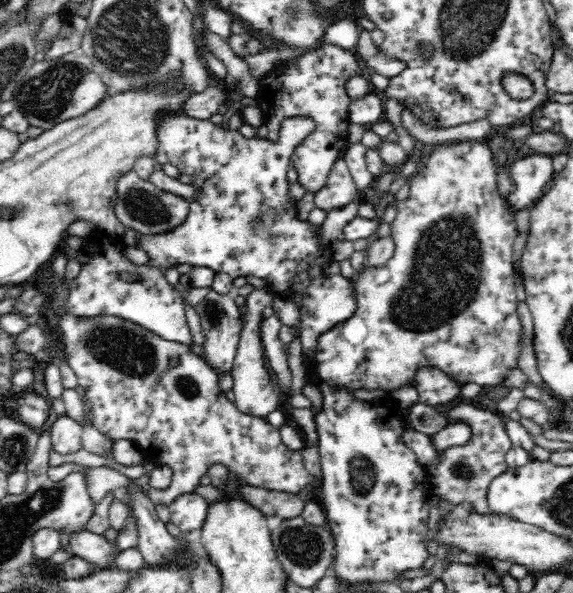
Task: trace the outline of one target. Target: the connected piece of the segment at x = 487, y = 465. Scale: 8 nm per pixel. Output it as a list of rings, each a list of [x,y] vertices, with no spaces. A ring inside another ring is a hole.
[[[460,403],[454,406],[448,413],[454,421],[470,425],[472,434],[467,444],[462,446],[450,446],[444,450],[439,463],[427,467],[431,490],[439,498],[448,500],[453,506],[464,504],[465,508],[473,508],[478,514],[489,513],[486,503],[486,490],[488,484],[494,477],[506,472],[504,456],[512,446],[513,442],[507,434],[507,430],[499,413],[493,413],[480,405]]]

